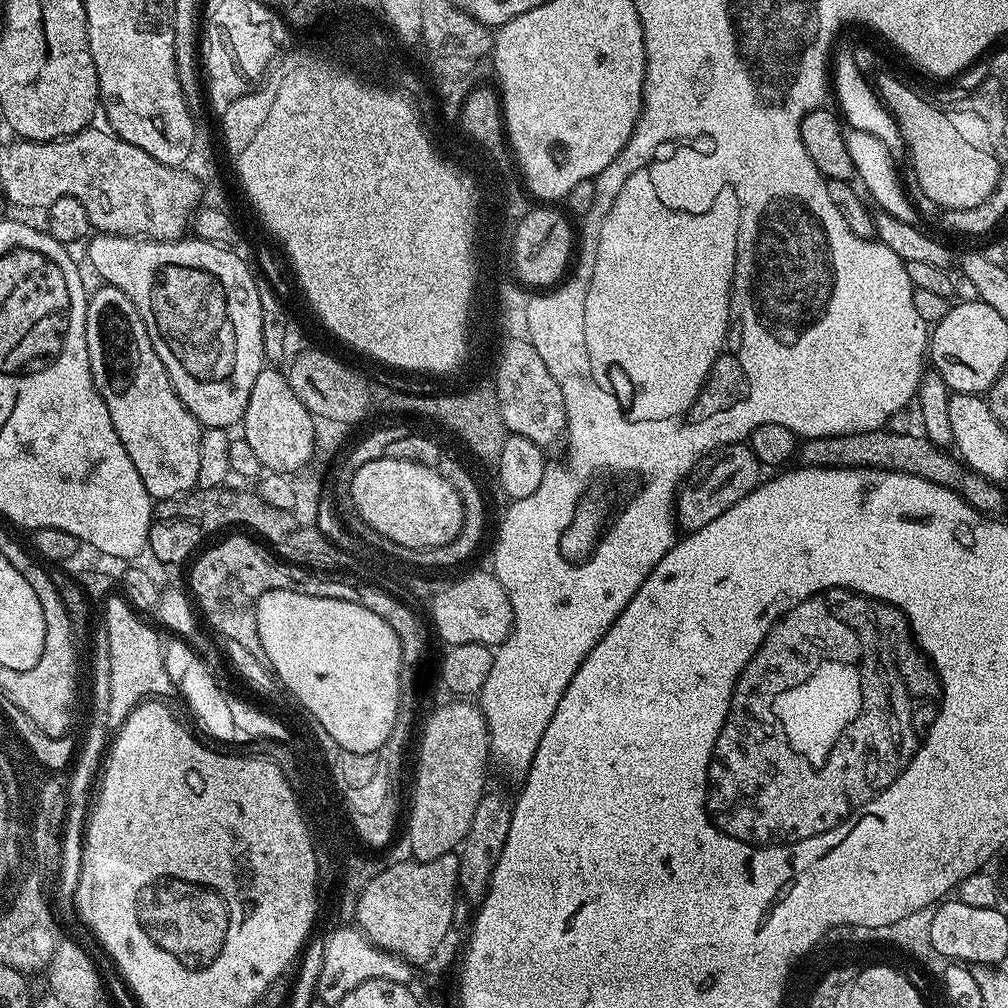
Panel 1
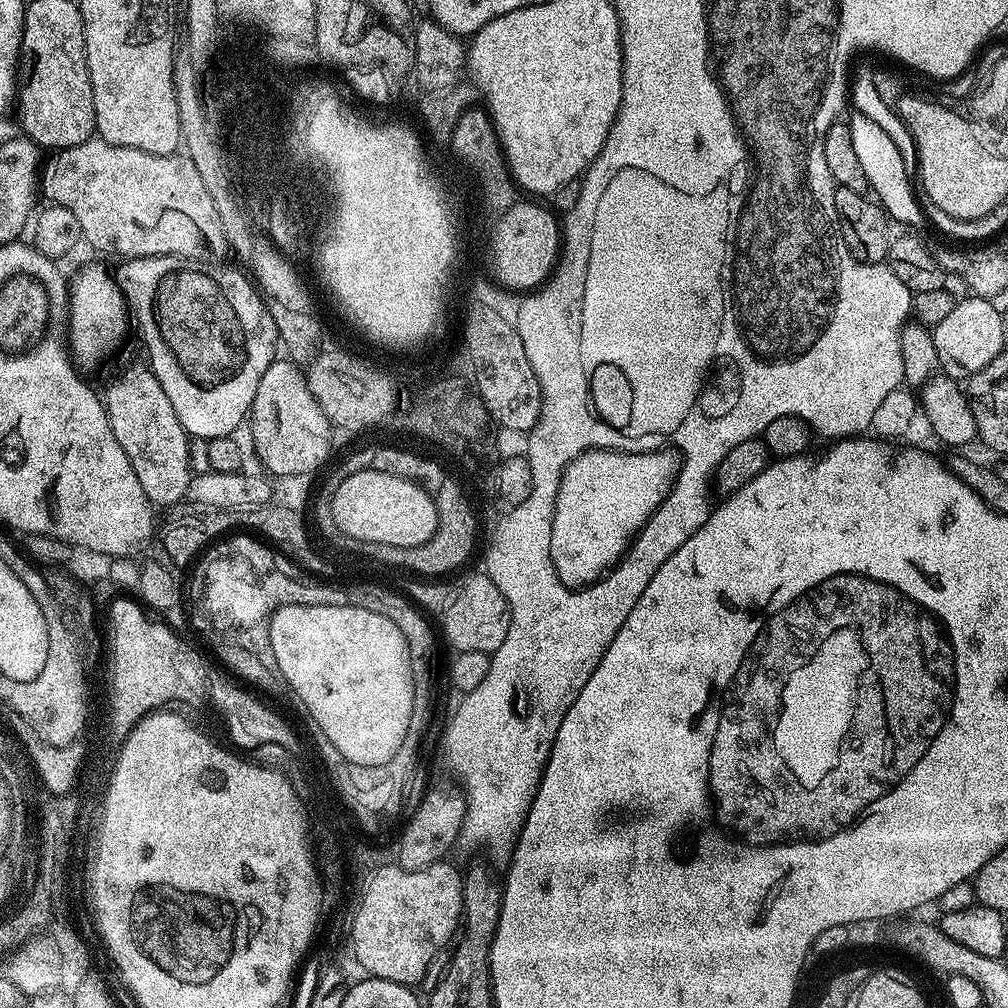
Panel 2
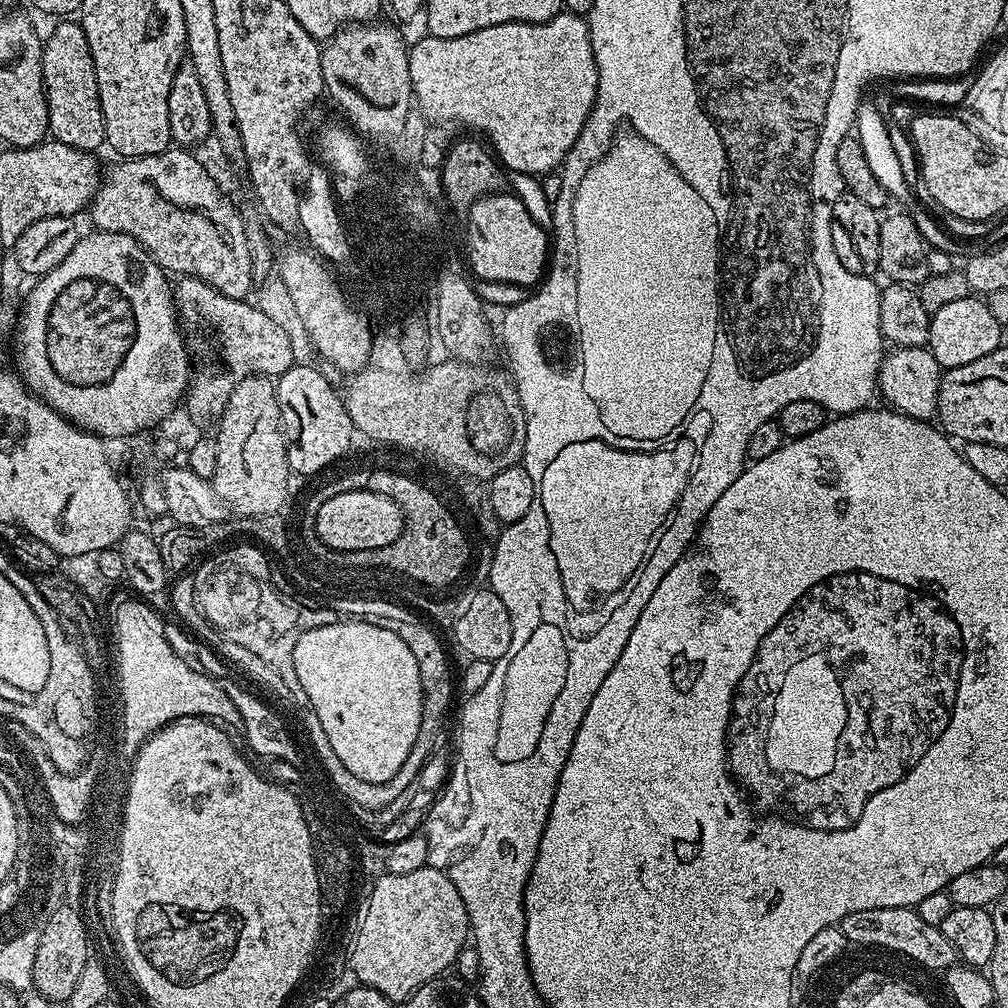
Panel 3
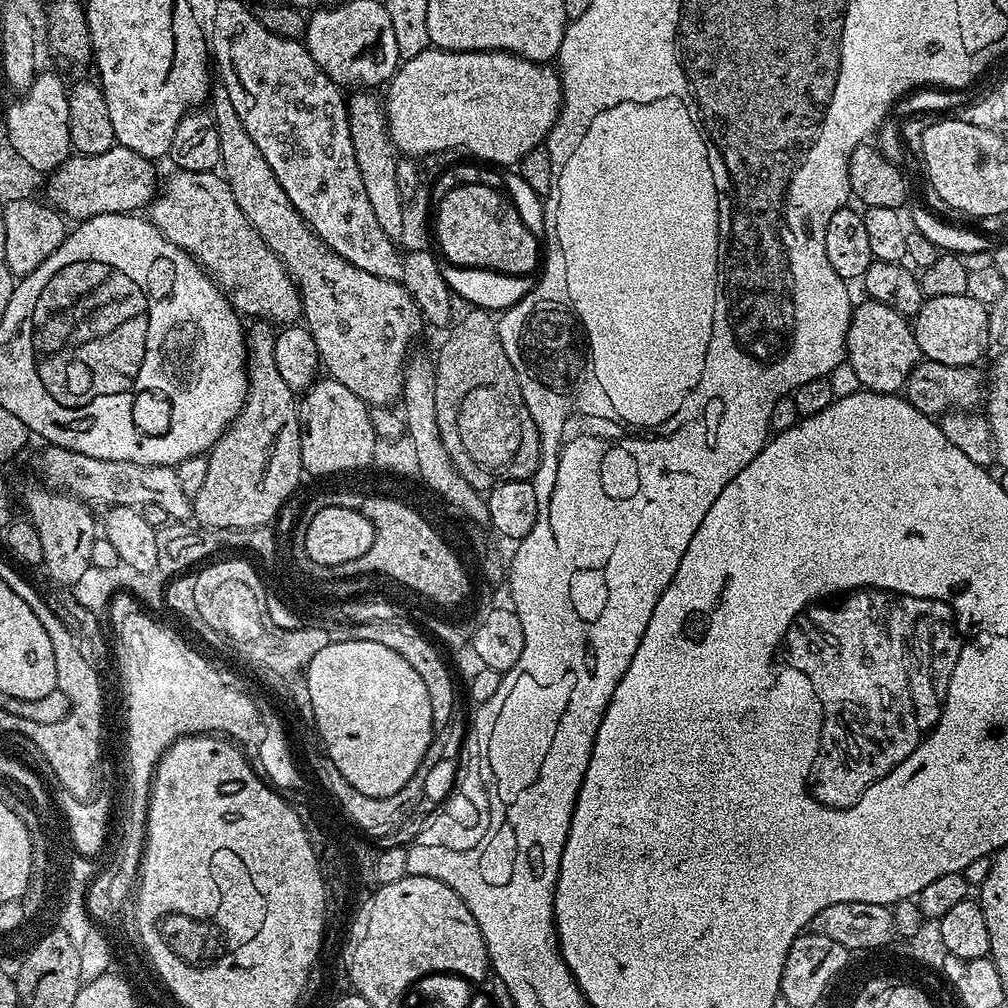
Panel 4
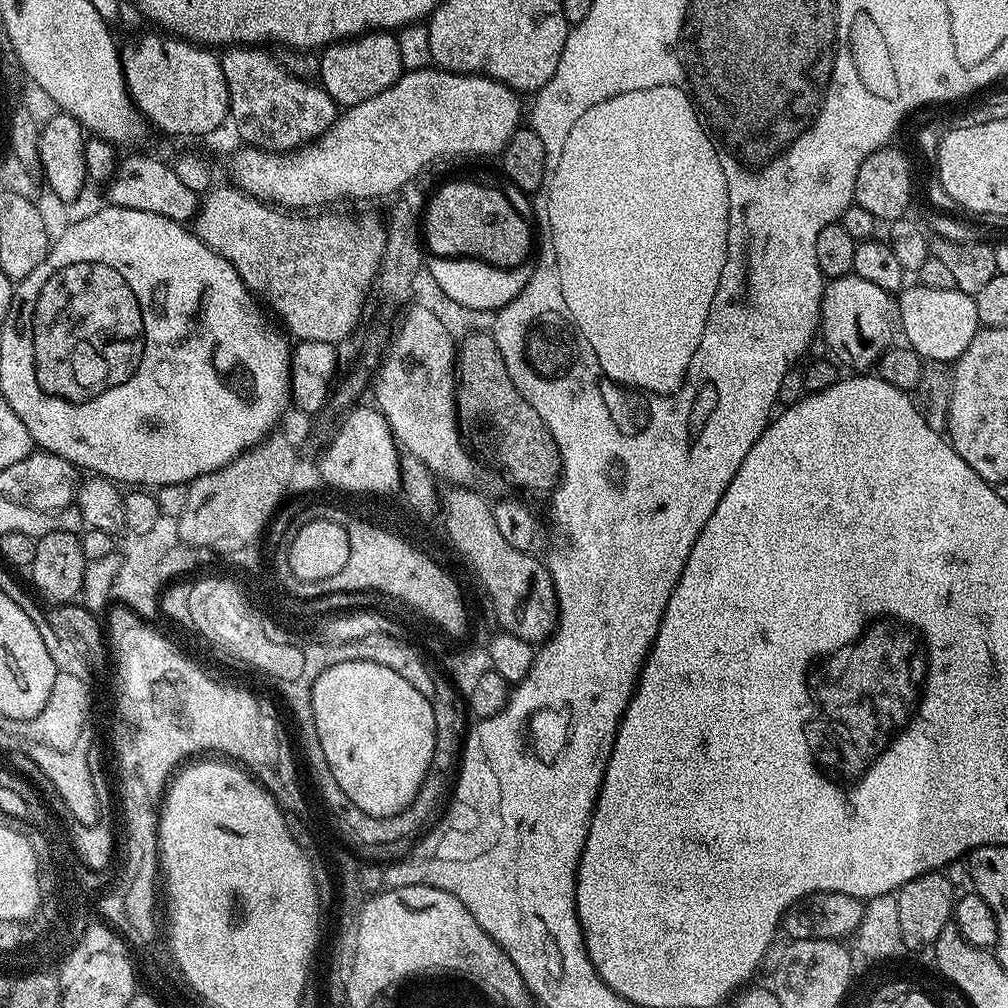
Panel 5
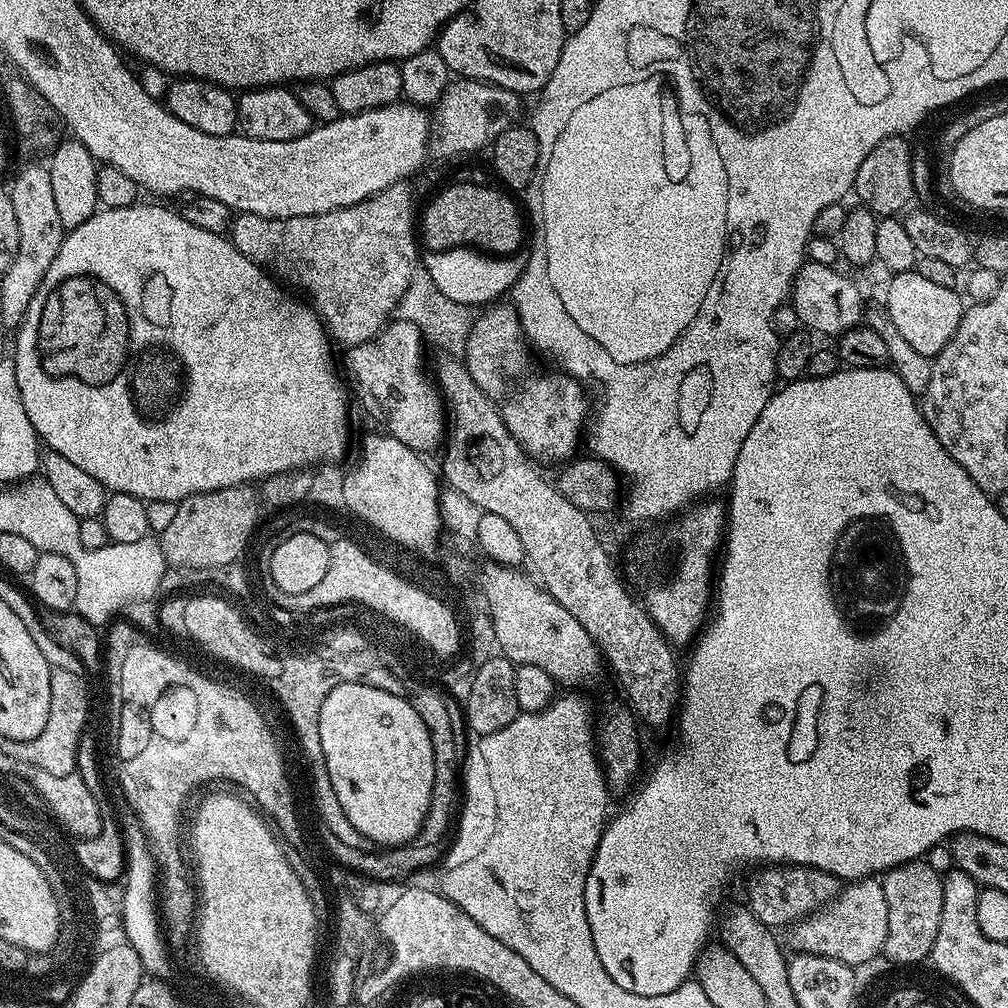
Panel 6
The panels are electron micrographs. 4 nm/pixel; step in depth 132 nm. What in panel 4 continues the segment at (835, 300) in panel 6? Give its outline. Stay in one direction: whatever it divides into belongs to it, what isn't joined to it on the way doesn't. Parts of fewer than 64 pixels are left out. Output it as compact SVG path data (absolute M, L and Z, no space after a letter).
M861 299L852 310L852 321L844 339L847 367L852 367L861 389L869 392L899 393L907 385L908 375L920 363L920 347L913 325L905 316L882 306L882 302Z

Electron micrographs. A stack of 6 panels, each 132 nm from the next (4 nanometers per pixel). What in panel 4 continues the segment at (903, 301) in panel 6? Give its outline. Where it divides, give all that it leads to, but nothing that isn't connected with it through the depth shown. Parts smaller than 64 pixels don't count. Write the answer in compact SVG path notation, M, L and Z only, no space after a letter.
M949 294L947 298L927 297L914 317L914 331L921 357L925 360L942 362L951 368L966 368L975 365L976 359L983 354L984 347L989 347L990 344L987 330L988 311L985 304L969 295Z

